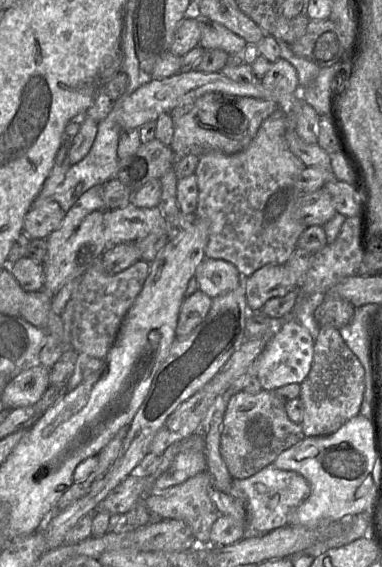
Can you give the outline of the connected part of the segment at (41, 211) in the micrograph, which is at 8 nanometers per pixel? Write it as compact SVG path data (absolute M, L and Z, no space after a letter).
M53 198L34 200L24 217L23 232L34 239L47 239L56 230L64 218L65 212Z

